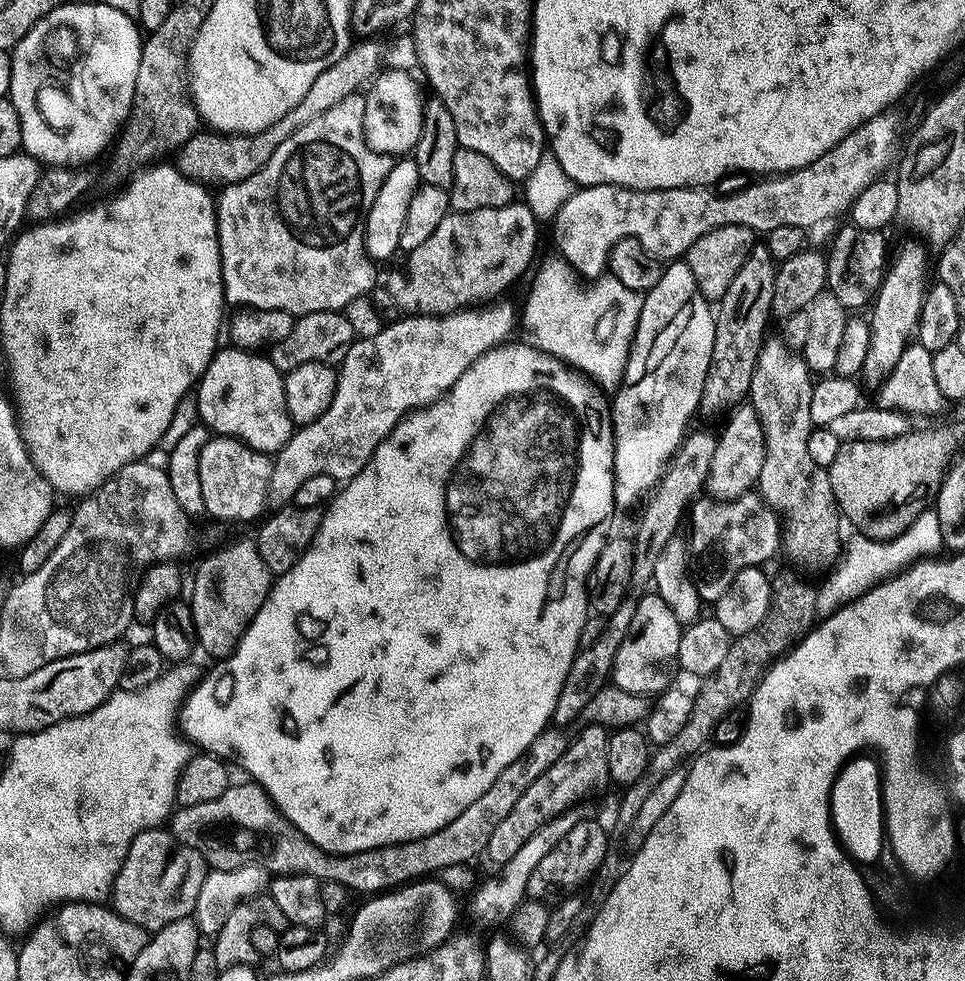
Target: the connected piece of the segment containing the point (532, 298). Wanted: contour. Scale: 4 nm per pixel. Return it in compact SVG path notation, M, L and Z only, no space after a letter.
M555 259L535 269L536 277L524 300L525 337L537 348L587 374L602 388L615 390L624 381L644 296L630 290L630 286L622 286L611 274L597 275L584 285L567 260Z

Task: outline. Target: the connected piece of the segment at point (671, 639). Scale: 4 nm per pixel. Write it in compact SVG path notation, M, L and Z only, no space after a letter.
M649 594L649 596L637 599L635 603L634 618L631 619L626 636L622 639L622 644L617 650L610 680L615 687L626 690L630 694L651 697L669 687L673 683L672 675L677 675L676 659L679 654L682 625L678 618L674 618L674 610L670 610L670 606L666 606L666 602L662 602L662 598L658 595Z

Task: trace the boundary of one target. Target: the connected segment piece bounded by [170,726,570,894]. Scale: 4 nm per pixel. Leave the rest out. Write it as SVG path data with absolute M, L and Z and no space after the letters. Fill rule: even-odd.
M555 726L545 728L542 734L538 734L538 738L534 738L534 742L530 742L530 746L519 758L514 762L510 762L506 766L506 770L502 770L502 774L498 774L498 778L494 778L494 782L490 785L490 790L486 790L486 794L481 794L474 803L466 806L466 810L462 810L462 814L458 814L458 818L454 818L454 822L446 822L446 826L442 826L442 830L434 830L434 834L426 834L426 838L382 846L374 850L362 850L349 856L338 856L318 847L306 834L300 832L284 817L267 792L255 782L247 782L248 784L233 783L226 790L226 794L214 798L214 802L198 802L198 806L177 807L170 820L170 831L185 848L197 848L204 853L204 863L212 870L234 870L238 866L261 864L272 874L312 876L318 881L329 880L330 882L340 883L352 894L354 892L378 894L383 890L402 886L415 878L423 877L425 874L439 873L450 866L458 864L471 865L473 863L472 859L479 852L481 855L487 849L490 834L494 834L498 822L502 822L502 818L506 818L506 814L510 814L510 809L513 808L514 802L518 802L518 798L522 798L526 786L530 786L530 782L534 782L534 778L538 778L546 770L550 770L550 766L554 766L554 762L558 762L558 758L562 758L562 754L568 749L569 743L569 737L564 737ZM244 828L246 831L252 832L252 848L224 848L223 836L228 836L231 832L236 836L240 836L243 834Z

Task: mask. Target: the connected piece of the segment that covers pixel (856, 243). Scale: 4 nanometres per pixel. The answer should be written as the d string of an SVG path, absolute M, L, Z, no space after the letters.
M851 226L841 227L839 231L831 237L830 245L832 249L827 249L826 259L828 262L828 283L827 291L842 302L845 310L860 308L873 303L876 292L880 284L884 281L886 265L890 260L888 248L884 245L883 231L862 230Z

